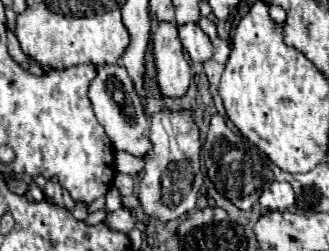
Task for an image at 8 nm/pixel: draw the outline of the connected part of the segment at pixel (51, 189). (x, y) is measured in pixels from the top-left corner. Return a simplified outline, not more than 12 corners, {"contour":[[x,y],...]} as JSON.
{"contour":[[50,177],[44,193],[52,203],[74,209],[74,199],[60,185],[56,177]]}

